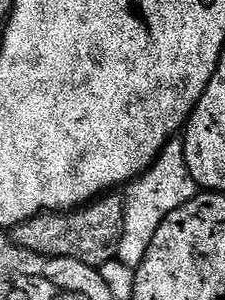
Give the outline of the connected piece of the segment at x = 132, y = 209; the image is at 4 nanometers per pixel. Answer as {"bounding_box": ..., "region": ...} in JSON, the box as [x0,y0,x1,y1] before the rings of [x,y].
{"bounding_box":[116,138,199,270],"region":[[[178,138],[169,140],[154,159],[153,166],[125,189],[124,232],[120,234],[116,259],[137,270],[144,262],[144,254],[148,254],[148,246],[152,246],[152,238],[156,238],[156,230],[160,230],[164,218],[168,218],[172,210],[180,210],[180,206],[194,199],[199,192],[198,183],[188,170],[185,143]]]}

